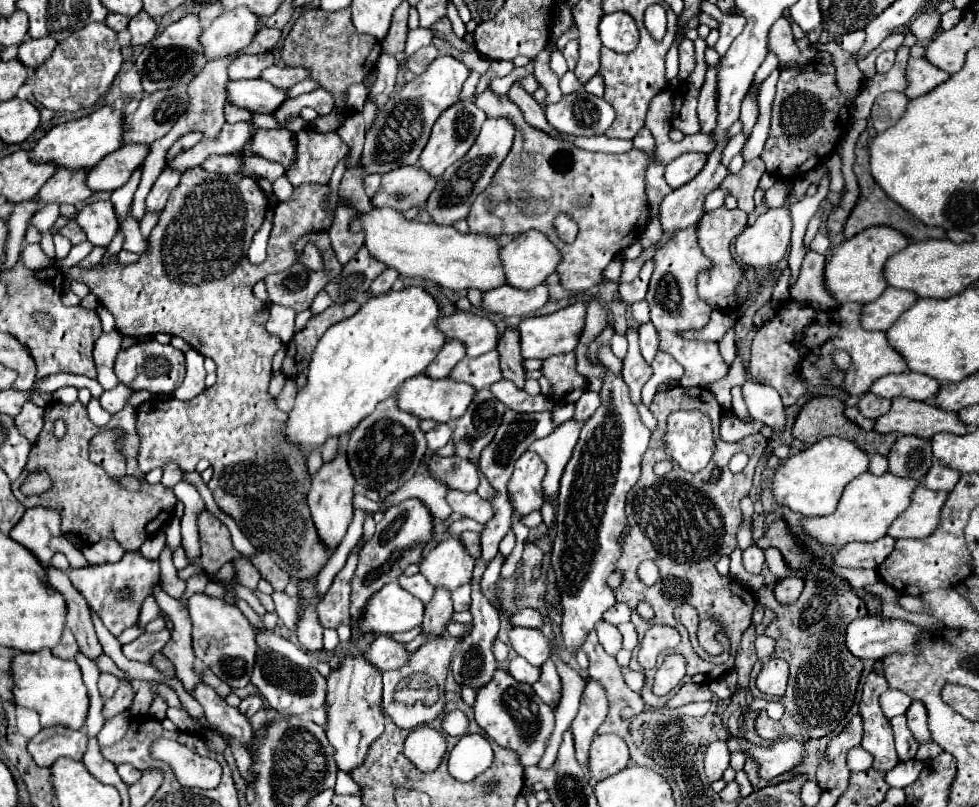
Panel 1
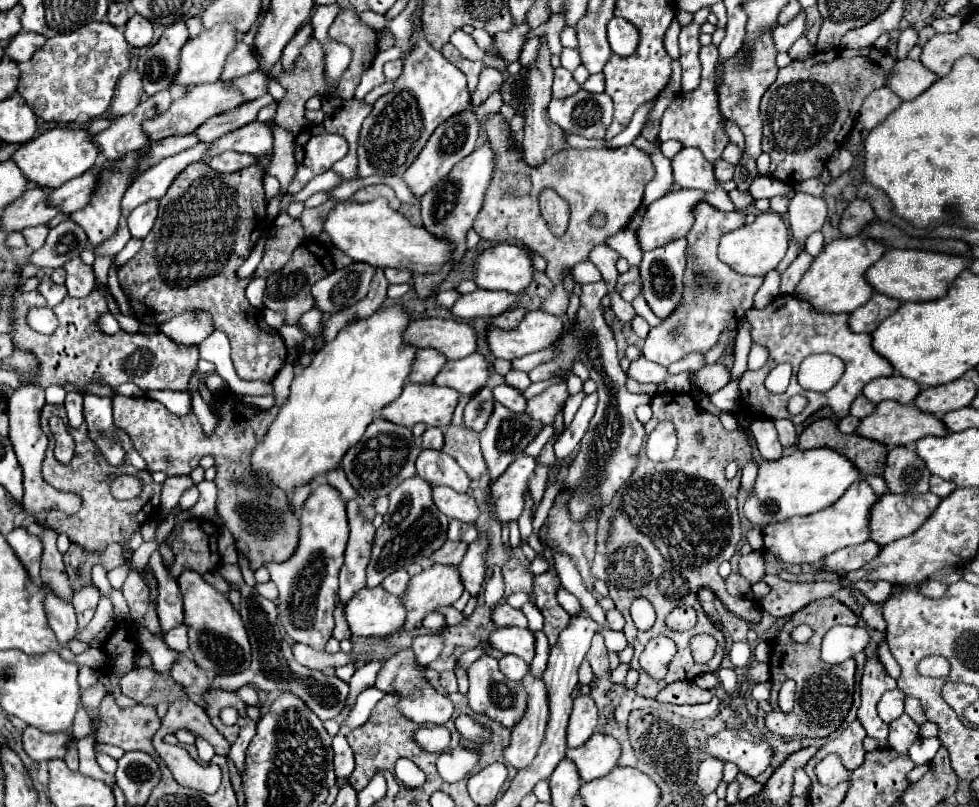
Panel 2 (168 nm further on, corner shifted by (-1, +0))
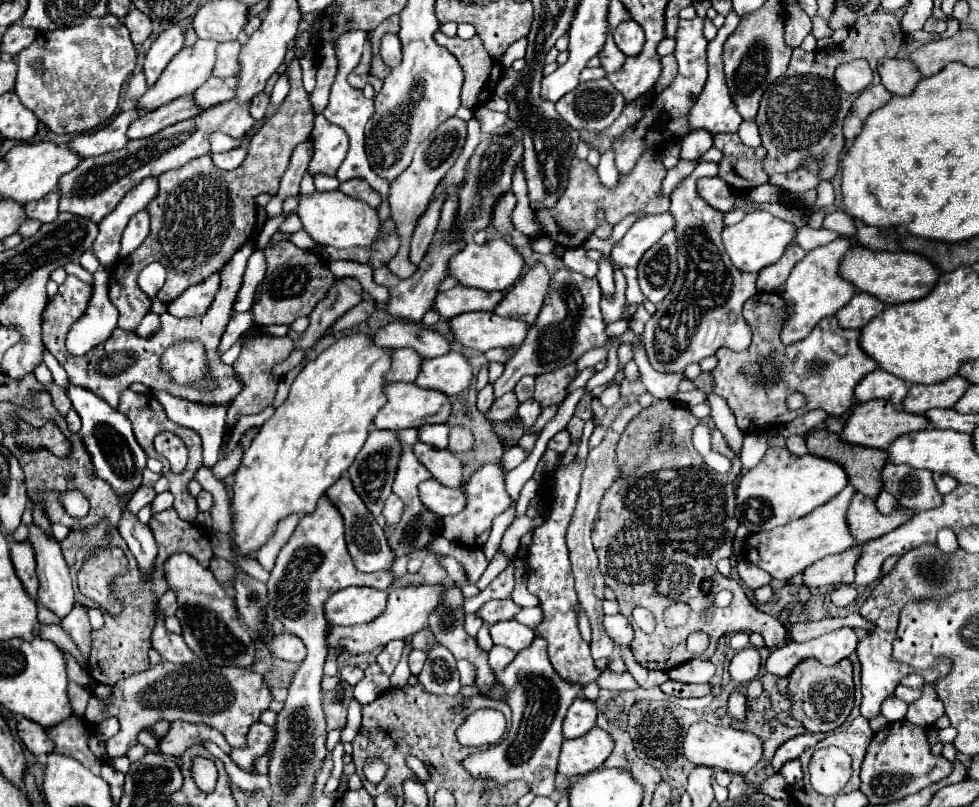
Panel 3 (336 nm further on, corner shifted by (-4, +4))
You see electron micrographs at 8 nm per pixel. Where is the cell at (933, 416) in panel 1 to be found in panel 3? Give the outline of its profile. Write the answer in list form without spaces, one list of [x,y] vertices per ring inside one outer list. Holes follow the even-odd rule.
[[[869,400],[869,402],[863,402],[863,404],[855,404],[851,408],[851,416],[847,418],[845,428],[839,436],[847,444],[887,450],[887,446],[891,444],[891,440],[895,436],[901,436],[901,434],[907,434],[907,432],[917,432],[917,430],[923,430],[927,426],[929,426],[929,420],[921,414],[907,414],[907,412],[895,408],[891,402],[885,402],[885,400]]]

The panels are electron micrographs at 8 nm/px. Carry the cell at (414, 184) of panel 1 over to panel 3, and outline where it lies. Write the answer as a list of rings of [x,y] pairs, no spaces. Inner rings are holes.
[[[353,178],[353,180],[341,182],[341,184],[339,184],[339,190],[341,190],[343,194],[355,198],[355,200],[361,200],[361,202],[369,204],[371,208],[379,206],[379,194],[371,192],[369,184],[367,184],[365,180],[361,180],[361,178]]]

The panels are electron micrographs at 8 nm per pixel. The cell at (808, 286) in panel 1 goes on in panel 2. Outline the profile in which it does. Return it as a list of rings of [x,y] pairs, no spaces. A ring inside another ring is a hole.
[[[802,252],[782,274],[782,284],[780,284],[780,292],[782,294],[794,294],[800,278],[804,276],[804,272],[810,268],[814,256],[810,256],[808,252]]]

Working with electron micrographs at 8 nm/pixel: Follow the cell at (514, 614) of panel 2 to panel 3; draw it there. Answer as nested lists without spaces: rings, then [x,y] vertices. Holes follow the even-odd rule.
[[[489,600],[479,608],[479,616],[491,626],[499,620],[513,620],[515,610],[519,610],[519,606],[513,600]]]

